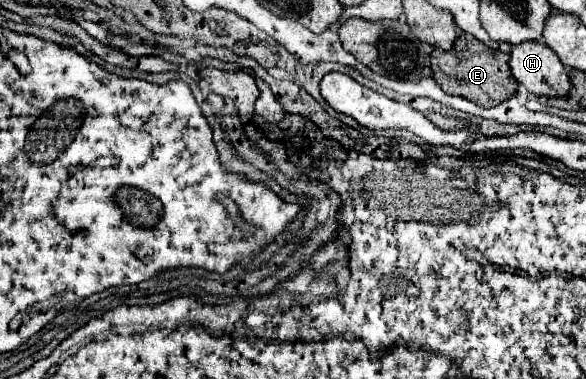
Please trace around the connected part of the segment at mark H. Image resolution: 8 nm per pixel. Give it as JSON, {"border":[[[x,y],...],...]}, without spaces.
{"border":[[[540,41],[514,45],[510,51],[510,69],[516,81],[534,95],[566,97],[570,91],[568,69],[558,61],[556,53]]]}

